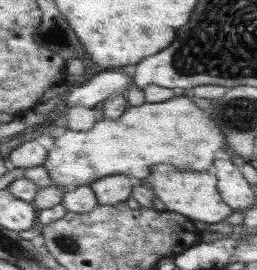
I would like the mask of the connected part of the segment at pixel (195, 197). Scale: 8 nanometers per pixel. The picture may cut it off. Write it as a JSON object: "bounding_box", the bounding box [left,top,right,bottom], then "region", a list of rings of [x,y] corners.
{"bounding_box":[147,165,235,223],"region":[[[152,165],[147,181],[152,185],[154,194],[164,203],[167,211],[174,211],[189,219],[217,223],[235,212],[221,199],[217,189],[217,179],[207,171],[178,170],[174,166]]]}

